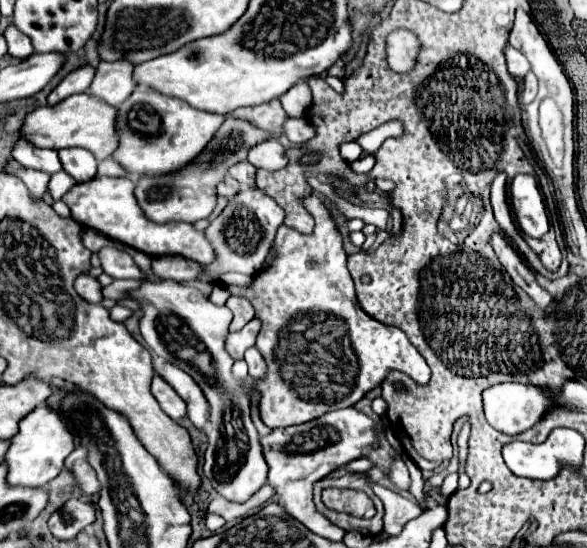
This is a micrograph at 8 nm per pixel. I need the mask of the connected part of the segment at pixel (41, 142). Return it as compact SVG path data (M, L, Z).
M86 93L66 97L58 105L44 105L36 107L24 117L24 125L20 129L20 139L32 143L34 147L46 147L46 149L64 149L70 145L60 143L82 143L78 147L88 149L98 161L112 155L112 149L116 149L116 109L108 103L90 97Z

